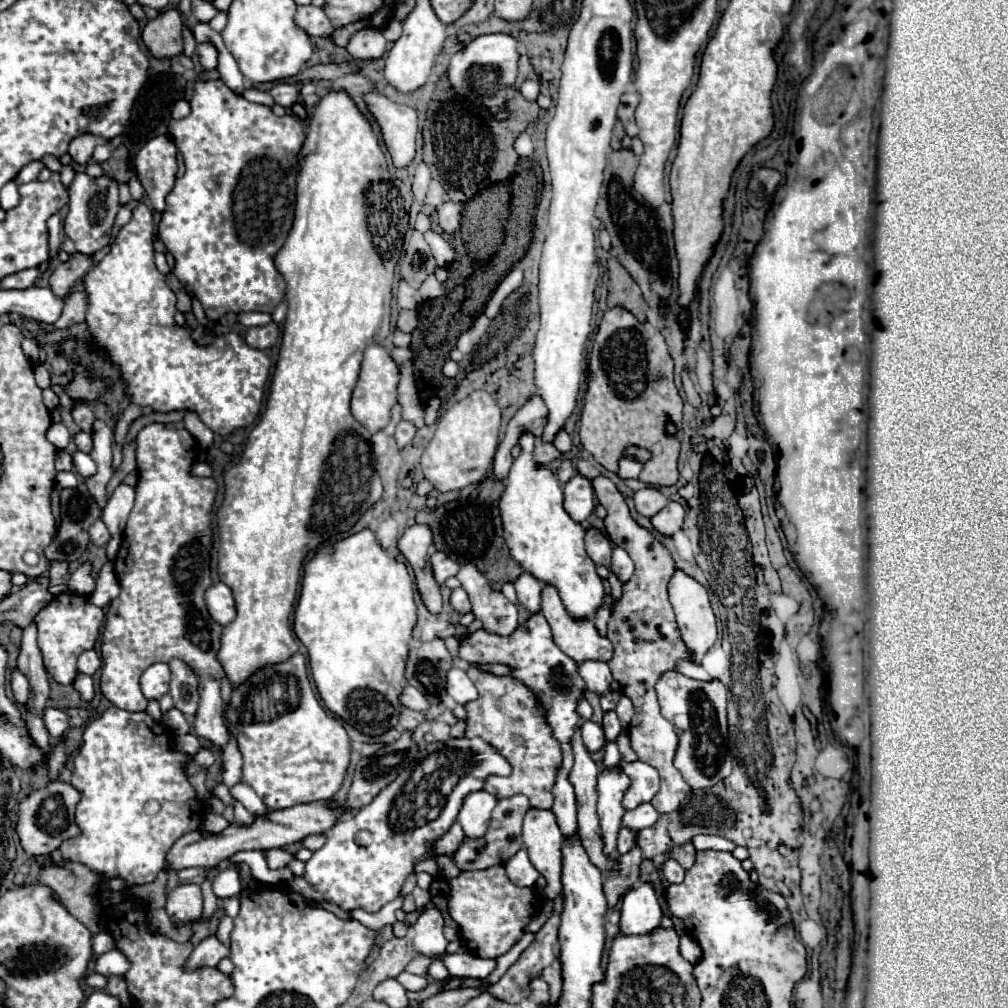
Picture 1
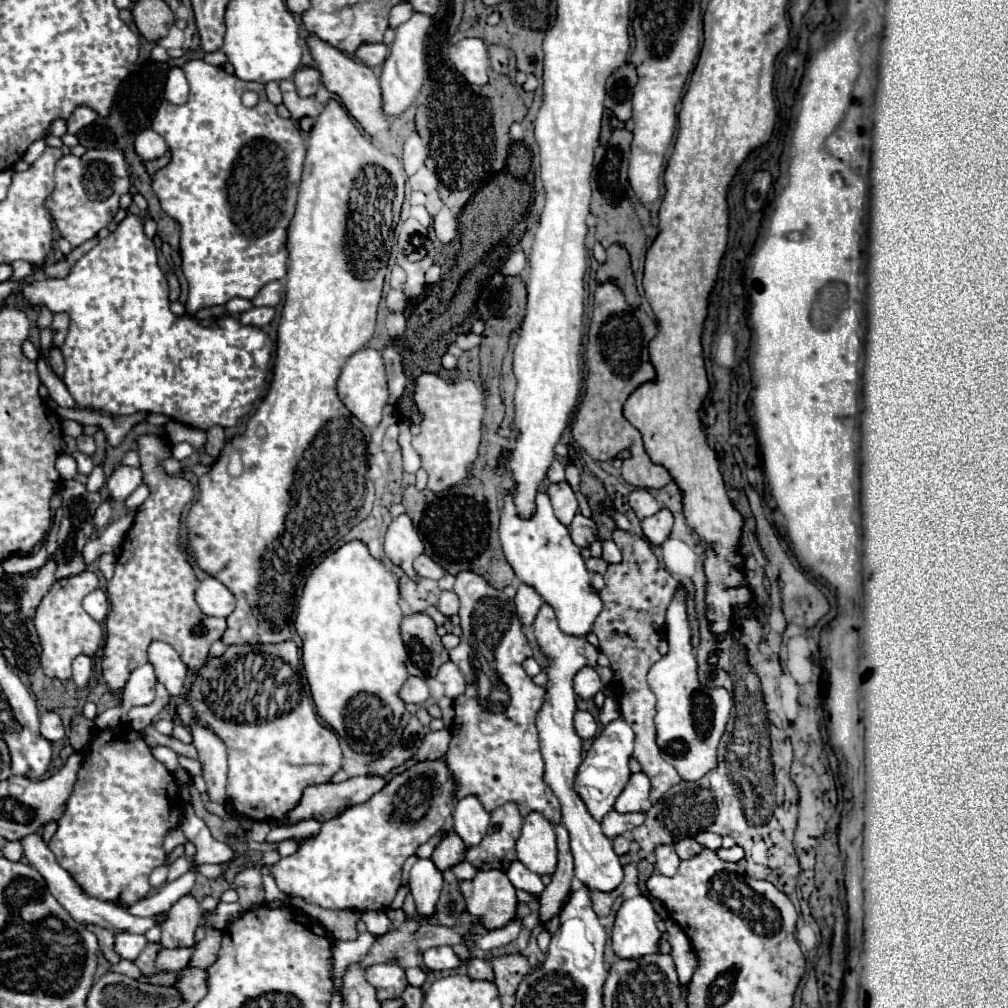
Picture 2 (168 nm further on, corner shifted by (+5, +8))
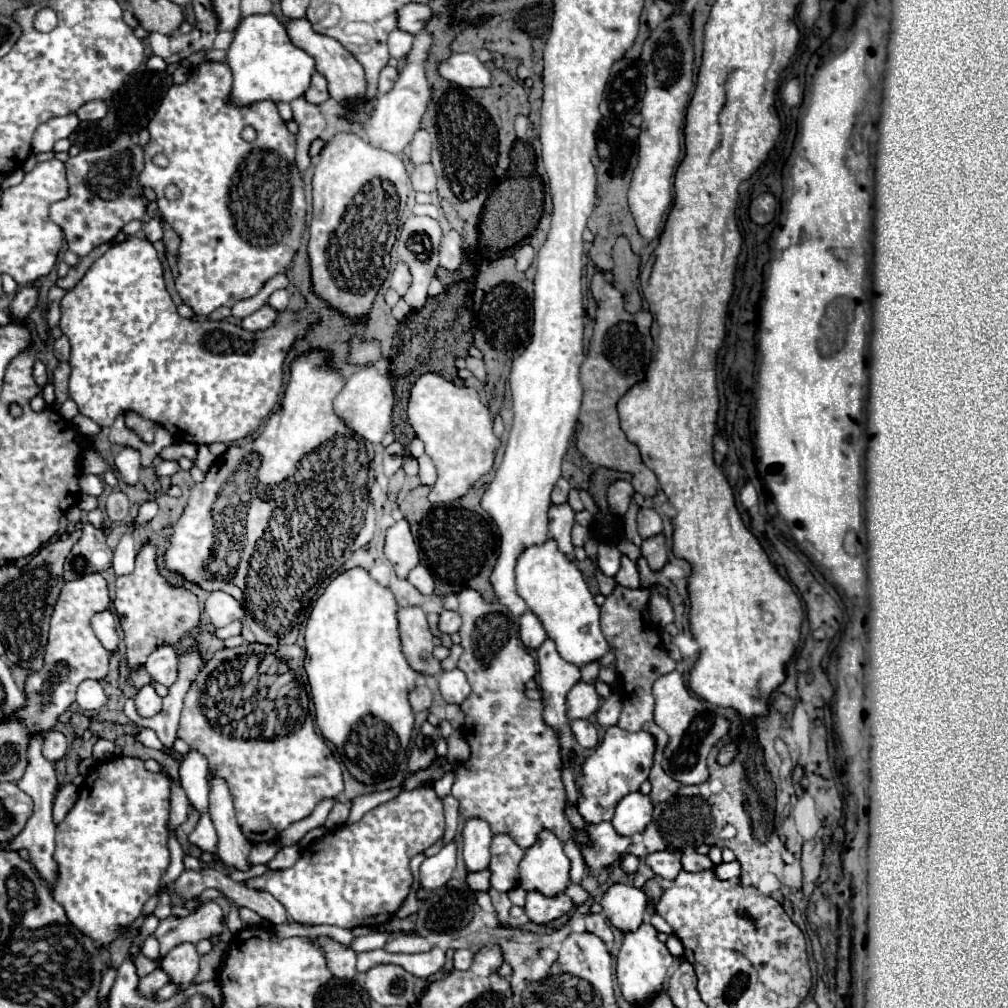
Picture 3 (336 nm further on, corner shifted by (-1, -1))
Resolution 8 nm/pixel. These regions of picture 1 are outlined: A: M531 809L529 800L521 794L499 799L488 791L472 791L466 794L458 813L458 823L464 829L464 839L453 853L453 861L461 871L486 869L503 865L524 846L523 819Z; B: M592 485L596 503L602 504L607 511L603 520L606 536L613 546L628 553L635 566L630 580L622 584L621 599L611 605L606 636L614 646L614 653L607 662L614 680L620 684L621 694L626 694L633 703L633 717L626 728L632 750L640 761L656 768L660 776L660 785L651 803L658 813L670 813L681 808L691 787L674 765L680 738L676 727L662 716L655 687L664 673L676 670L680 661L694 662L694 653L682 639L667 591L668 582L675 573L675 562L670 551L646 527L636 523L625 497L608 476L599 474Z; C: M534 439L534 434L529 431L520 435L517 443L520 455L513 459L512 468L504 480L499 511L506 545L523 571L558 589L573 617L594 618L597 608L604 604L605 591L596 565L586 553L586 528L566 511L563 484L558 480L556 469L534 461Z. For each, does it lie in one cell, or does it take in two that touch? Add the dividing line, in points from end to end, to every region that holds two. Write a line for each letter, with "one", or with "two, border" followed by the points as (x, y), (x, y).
A: two, border (498, 800), (493, 806), (485, 831), (477, 837), (465, 836)
B: one
C: one

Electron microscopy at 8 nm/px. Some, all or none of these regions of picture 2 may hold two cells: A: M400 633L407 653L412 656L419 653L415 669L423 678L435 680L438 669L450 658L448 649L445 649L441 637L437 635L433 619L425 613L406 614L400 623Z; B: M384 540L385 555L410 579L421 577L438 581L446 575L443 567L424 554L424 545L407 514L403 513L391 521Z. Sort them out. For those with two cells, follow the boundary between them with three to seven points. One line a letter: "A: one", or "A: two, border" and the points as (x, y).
A: one
B: two, border (423, 554), (421, 553), (412, 563), (413, 571), (418, 578)

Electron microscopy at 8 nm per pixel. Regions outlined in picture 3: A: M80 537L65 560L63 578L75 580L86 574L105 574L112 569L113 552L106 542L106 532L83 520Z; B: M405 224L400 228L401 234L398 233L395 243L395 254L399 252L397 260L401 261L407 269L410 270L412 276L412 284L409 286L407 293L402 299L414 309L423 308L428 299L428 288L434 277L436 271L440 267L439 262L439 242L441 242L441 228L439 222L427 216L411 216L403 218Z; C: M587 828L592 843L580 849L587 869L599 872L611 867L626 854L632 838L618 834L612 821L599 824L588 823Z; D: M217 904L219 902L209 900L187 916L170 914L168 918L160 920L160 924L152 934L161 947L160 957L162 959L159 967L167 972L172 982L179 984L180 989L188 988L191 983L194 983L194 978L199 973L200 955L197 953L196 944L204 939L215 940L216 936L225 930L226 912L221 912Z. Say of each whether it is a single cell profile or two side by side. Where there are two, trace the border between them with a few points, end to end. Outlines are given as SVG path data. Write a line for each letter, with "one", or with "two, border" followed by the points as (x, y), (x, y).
A: one
B: one
C: one
D: two, border (195, 944), (191, 941), (184, 941), (173, 946), (161, 957)

